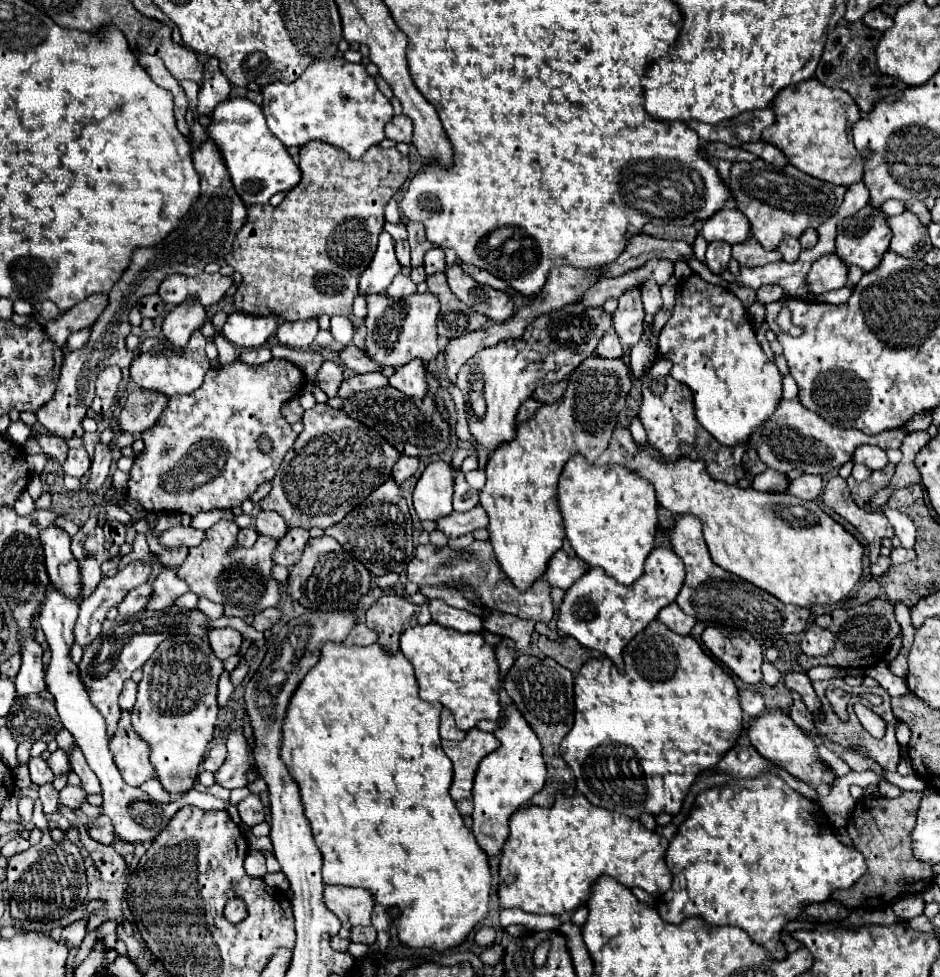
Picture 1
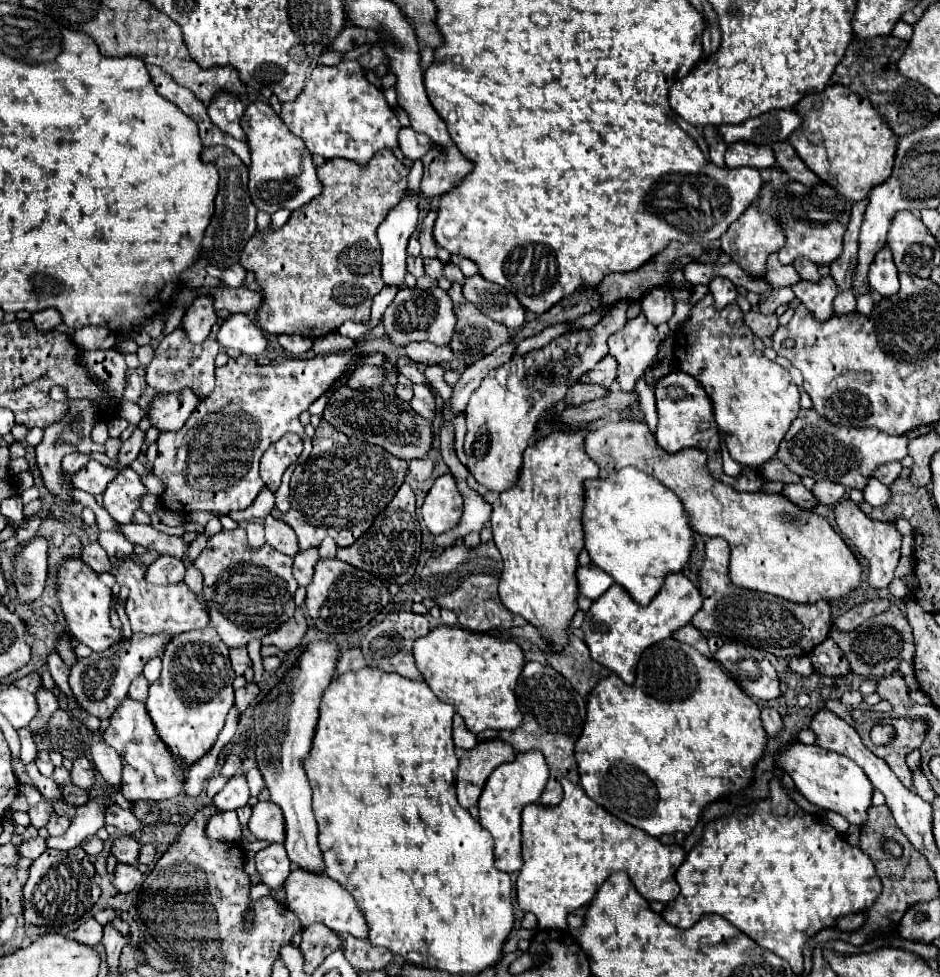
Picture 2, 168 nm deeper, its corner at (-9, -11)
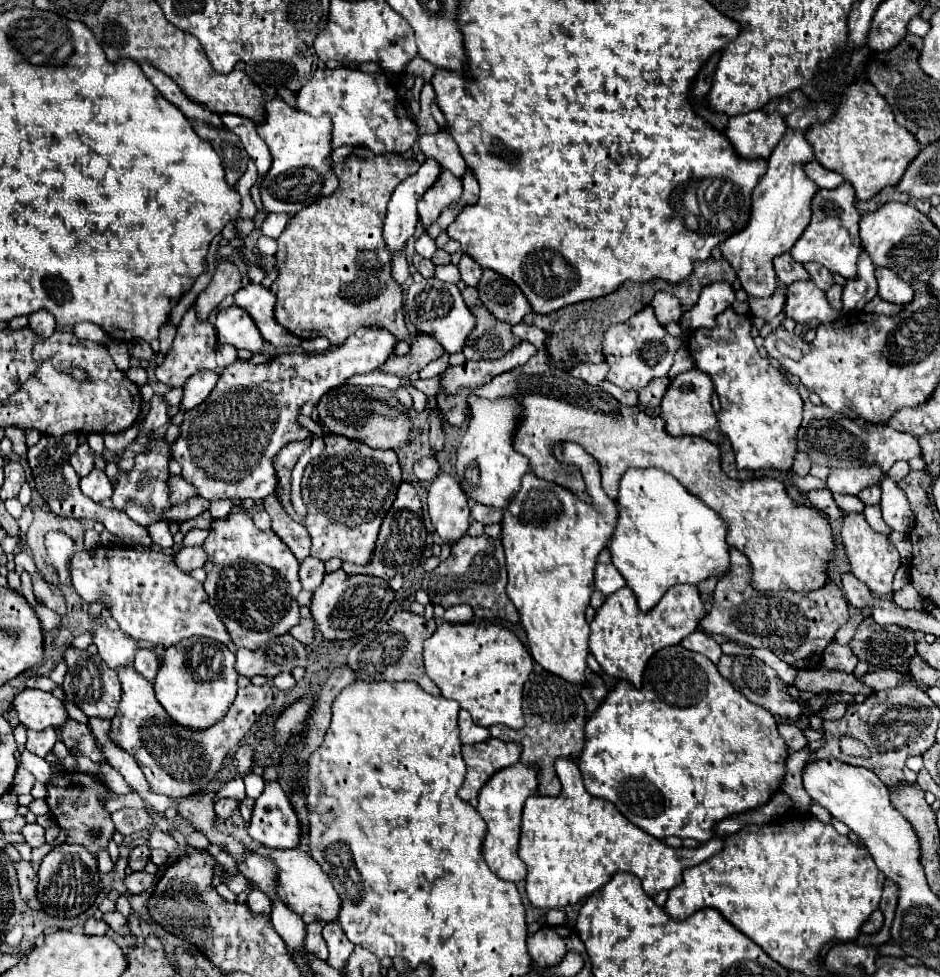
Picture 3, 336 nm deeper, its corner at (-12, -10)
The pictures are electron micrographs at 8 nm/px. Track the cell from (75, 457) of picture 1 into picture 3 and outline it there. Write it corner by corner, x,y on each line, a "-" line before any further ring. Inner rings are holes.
96,468
80,480
80,488
94,502
104,502
112,496
112,484
110,484
108,476
102,470
96,470

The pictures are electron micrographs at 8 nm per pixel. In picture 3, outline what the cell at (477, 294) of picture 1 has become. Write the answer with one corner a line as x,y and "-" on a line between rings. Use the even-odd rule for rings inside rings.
490,268
484,270
478,284
478,292
484,306
498,320
504,320
508,324
518,324
528,312
532,312
532,306
524,298
522,290
512,280
500,276

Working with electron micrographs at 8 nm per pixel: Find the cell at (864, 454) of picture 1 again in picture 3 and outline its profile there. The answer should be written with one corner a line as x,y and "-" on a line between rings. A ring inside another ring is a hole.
896,462
896,464
888,470
888,476
890,476
894,482
900,482
908,472
910,472
908,462

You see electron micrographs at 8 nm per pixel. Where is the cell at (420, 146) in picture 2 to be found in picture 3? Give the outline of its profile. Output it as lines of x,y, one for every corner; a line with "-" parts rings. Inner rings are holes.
446,132
424,134
420,138
420,150
424,152
424,156
436,158
442,164
442,168
450,170
454,176
464,176
464,172
468,170
462,154
458,154
454,138

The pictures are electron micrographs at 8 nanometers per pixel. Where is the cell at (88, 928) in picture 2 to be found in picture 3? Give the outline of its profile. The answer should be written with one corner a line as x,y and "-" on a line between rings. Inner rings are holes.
88,918
84,924
84,934
94,934
94,936
104,936
108,932
108,924
98,918

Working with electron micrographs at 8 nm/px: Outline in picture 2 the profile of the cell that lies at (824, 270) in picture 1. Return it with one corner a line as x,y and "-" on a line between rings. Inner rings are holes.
831,275
821,277
819,283
809,283
809,281
799,281
797,285
791,287
795,297
801,299
801,303
819,319
825,321
829,319
829,309
833,307
833,299
839,293
837,283

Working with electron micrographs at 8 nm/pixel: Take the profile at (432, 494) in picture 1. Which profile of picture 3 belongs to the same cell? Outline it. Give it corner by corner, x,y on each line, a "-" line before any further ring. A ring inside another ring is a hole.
438,474
428,490
428,512
438,536
446,542
460,540
470,526
470,506
460,484
450,474

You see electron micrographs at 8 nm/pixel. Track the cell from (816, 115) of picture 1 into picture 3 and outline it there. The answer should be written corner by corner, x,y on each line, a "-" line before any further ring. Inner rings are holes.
858,80
842,96
832,120
808,130
808,142
814,146
816,160
824,168
842,174
856,188
858,200
870,200
884,186
900,182
908,162
916,158
922,146
914,134
908,134
908,130
896,124
892,108
870,82

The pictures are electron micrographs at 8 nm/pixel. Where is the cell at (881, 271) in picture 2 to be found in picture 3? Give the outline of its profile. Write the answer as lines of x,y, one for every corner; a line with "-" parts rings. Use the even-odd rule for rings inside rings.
876,268
878,296
890,304
908,304
914,298
914,290
898,274
888,268

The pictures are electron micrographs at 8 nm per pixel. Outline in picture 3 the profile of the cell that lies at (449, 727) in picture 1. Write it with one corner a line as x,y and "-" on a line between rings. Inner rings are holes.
460,710
458,726
460,726
462,744
478,744
478,742
488,740
488,736
490,736
490,730
488,728
482,728
482,726
476,726
472,722
472,716
466,710

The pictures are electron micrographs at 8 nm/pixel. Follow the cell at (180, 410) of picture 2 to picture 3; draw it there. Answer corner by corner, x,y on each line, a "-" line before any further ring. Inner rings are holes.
198,370
184,386
184,400
180,404
180,408
184,410
190,410
198,404
202,404
208,394
214,390
218,382
218,374
216,372
210,372
210,370

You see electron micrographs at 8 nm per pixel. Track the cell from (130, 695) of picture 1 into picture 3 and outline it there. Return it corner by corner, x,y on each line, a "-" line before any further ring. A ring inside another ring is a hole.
140,648
136,652
136,660
134,660
134,668
146,678
146,680
154,680
156,672
158,672
158,656
154,650
148,648

